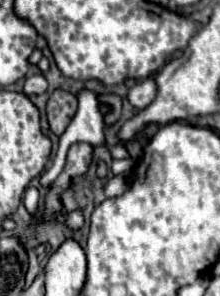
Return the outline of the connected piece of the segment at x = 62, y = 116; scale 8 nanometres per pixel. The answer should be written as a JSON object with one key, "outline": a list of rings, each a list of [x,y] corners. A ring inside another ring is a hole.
{"outline":[[[55,90],[49,96],[49,102],[47,102],[47,120],[49,120],[51,130],[57,136],[63,134],[63,130],[67,128],[67,124],[75,116],[75,112],[77,112],[77,98],[73,94],[63,92],[63,90]]]}

